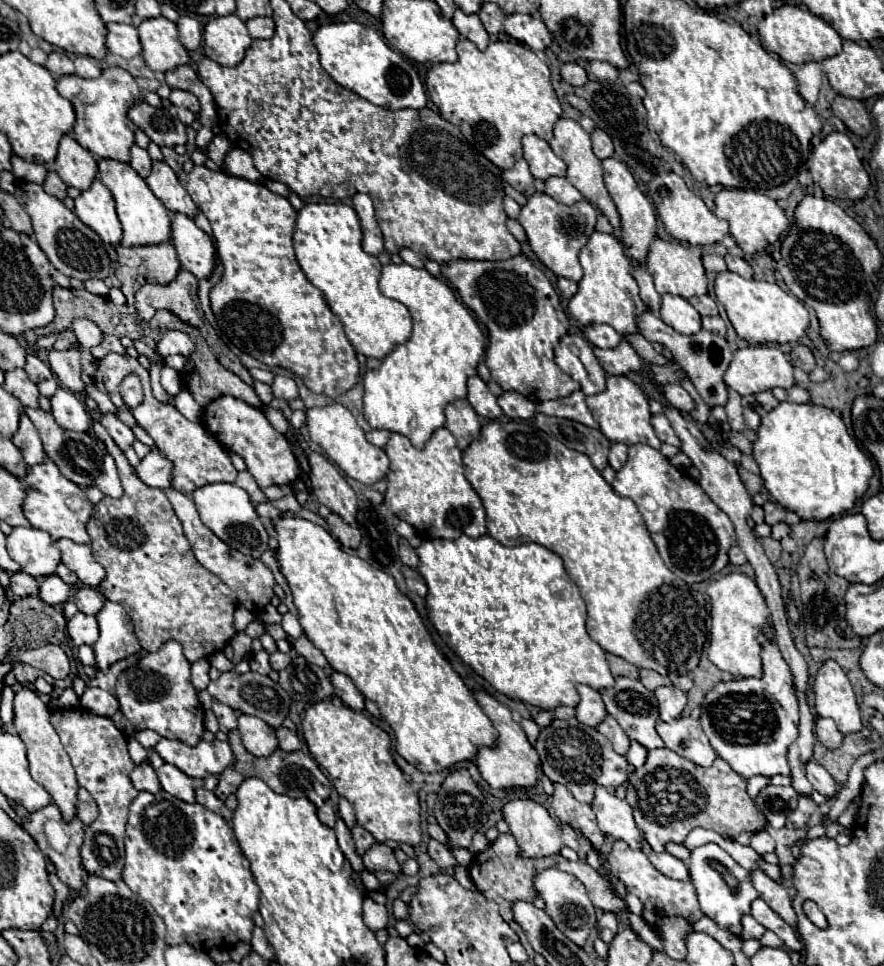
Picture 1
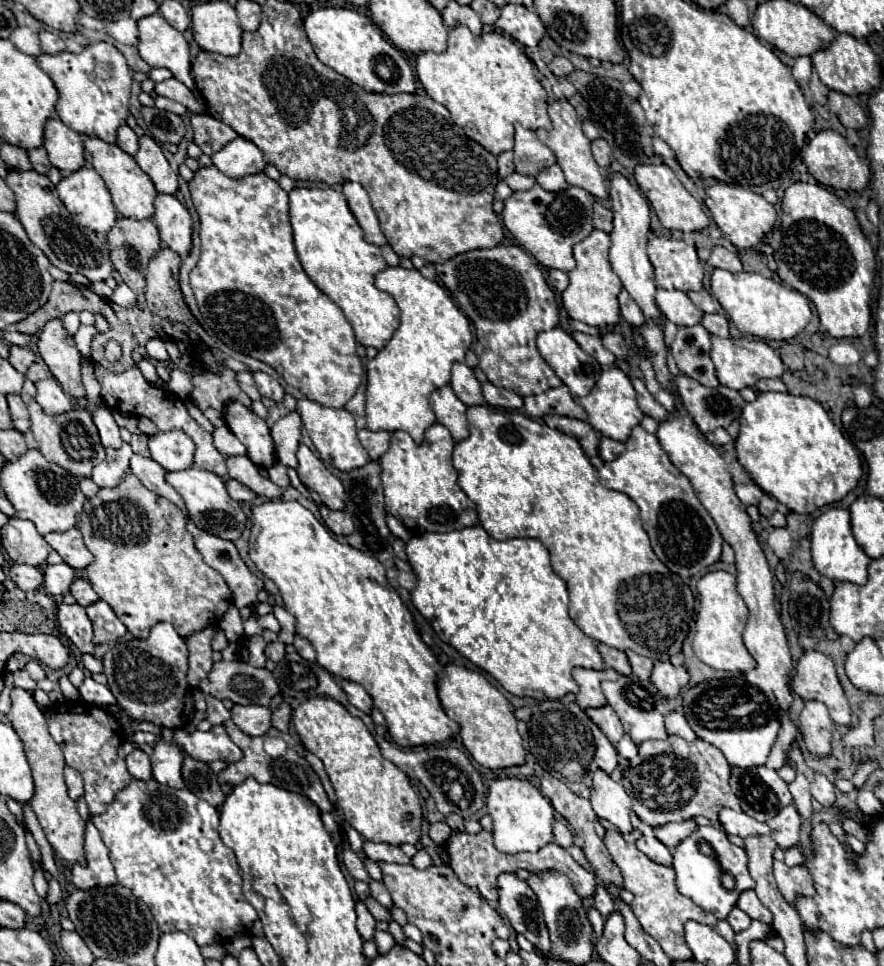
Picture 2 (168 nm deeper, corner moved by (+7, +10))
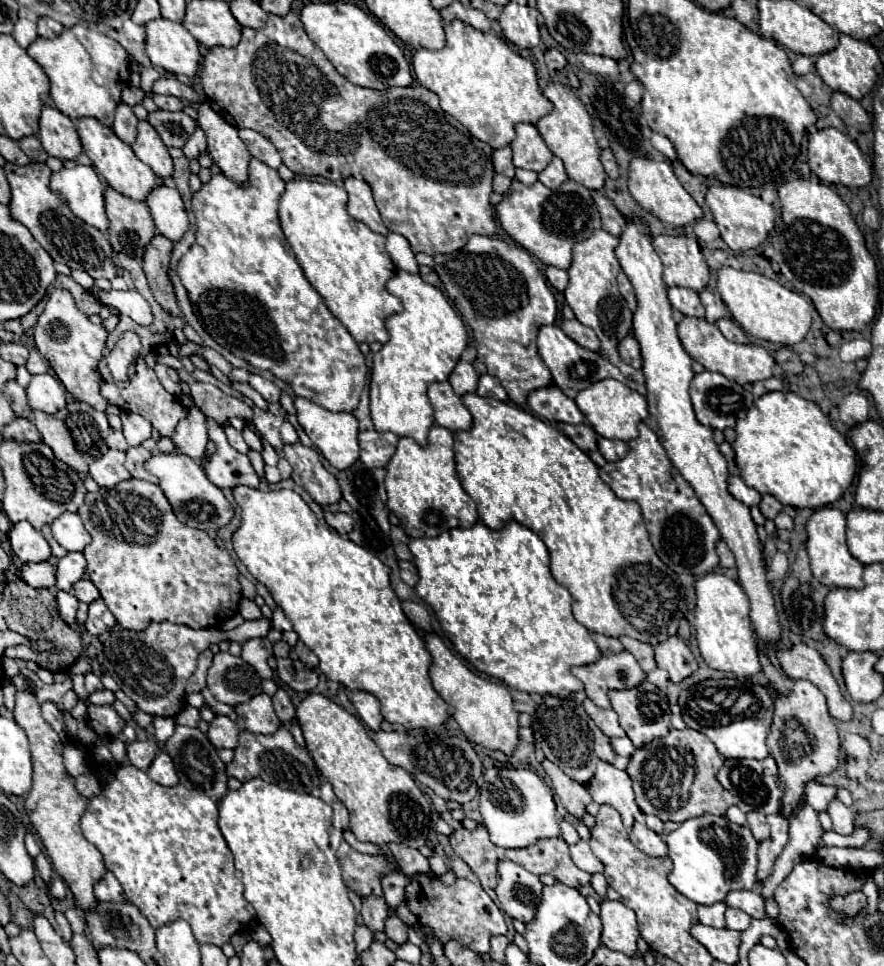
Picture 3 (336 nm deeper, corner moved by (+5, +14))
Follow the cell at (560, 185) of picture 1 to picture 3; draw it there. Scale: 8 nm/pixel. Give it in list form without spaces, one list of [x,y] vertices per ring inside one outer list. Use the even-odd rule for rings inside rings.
[[[553,157],[553,161],[539,173],[539,181],[549,189],[559,189],[567,181],[567,173],[565,173],[563,161]]]

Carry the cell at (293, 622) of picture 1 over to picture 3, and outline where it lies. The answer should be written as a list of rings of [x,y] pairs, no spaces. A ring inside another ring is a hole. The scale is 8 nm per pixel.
[[[275,609],[275,611],[273,611],[273,627],[279,629],[279,631],[291,631],[291,623],[289,623],[289,619],[285,617],[283,609]]]

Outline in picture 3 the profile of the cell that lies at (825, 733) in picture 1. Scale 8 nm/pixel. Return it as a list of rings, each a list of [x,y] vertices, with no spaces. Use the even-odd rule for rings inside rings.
[[[795,681],[789,697],[775,697],[773,729],[767,737],[769,753],[775,757],[779,777],[783,779],[785,797],[781,813],[791,817],[799,801],[803,799],[803,785],[817,775],[831,773],[839,765],[839,737],[837,727],[827,711],[825,695],[809,681]]]

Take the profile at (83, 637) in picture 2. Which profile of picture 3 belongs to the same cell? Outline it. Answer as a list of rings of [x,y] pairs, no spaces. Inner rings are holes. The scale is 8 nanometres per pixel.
[[[59,591],[59,593],[57,593],[57,609],[59,609],[61,619],[63,619],[67,625],[75,625],[75,623],[77,623],[79,601],[77,601],[71,593],[65,593],[65,591]]]

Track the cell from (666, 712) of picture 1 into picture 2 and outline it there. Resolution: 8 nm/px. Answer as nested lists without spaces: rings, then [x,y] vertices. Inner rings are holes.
[[[655,661],[651,683],[659,689],[659,693],[665,699],[677,697],[679,691],[687,685],[687,681],[689,681],[689,673],[685,667],[675,667],[669,661]]]

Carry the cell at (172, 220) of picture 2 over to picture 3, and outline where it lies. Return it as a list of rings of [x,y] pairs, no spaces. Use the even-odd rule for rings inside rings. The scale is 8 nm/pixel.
[[[159,185],[147,195],[145,203],[153,215],[157,231],[163,237],[171,241],[179,241],[187,233],[189,219],[187,219],[185,205],[177,189]]]

